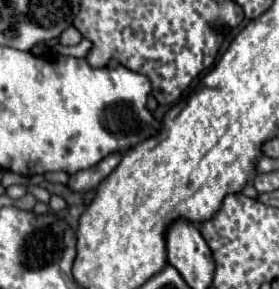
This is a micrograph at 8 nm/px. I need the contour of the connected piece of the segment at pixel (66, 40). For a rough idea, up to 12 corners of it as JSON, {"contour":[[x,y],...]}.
{"contour":[[69,26],[59,42],[63,46],[75,46],[81,42],[77,28]]}

